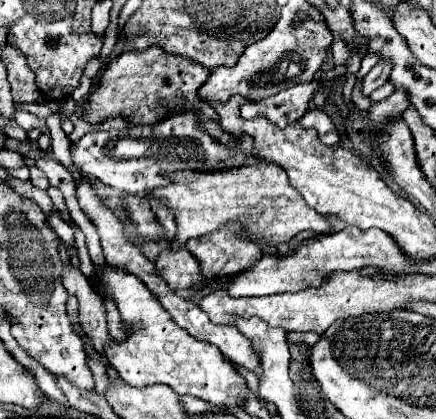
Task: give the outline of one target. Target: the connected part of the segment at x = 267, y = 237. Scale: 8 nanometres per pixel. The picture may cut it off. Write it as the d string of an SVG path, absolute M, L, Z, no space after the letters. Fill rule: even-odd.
M251 162L239 168L219 172L191 172L177 170L167 174L171 184L151 190L153 198L165 200L167 208L175 214L177 232L169 240L171 250L179 250L191 238L207 236L219 230L223 224L239 222L247 236L261 246L277 246L289 242L303 230L329 232L327 218L321 218L315 210L305 206L303 196L289 184L285 170L269 162Z

